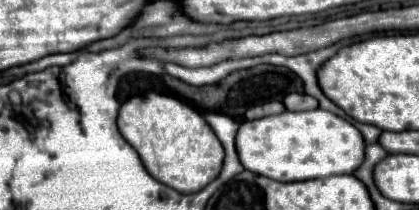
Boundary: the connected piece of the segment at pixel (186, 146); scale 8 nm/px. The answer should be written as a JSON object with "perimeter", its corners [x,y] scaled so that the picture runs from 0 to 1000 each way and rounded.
{"perimeter":[[[356,443],[346,462],[313,462],[303,471],[279,548],[279,605],[294,643],[294,662],[332,729],[346,805],[399,890],[427,910],[427,919],[470,919],[489,881],[504,871],[523,833],[523,805],[532,795],[532,700],[523,690],[523,662],[513,633],[504,633],[504,605],[489,595],[489,567],[456,519],[432,471],[384,452],[384,443]]]}

